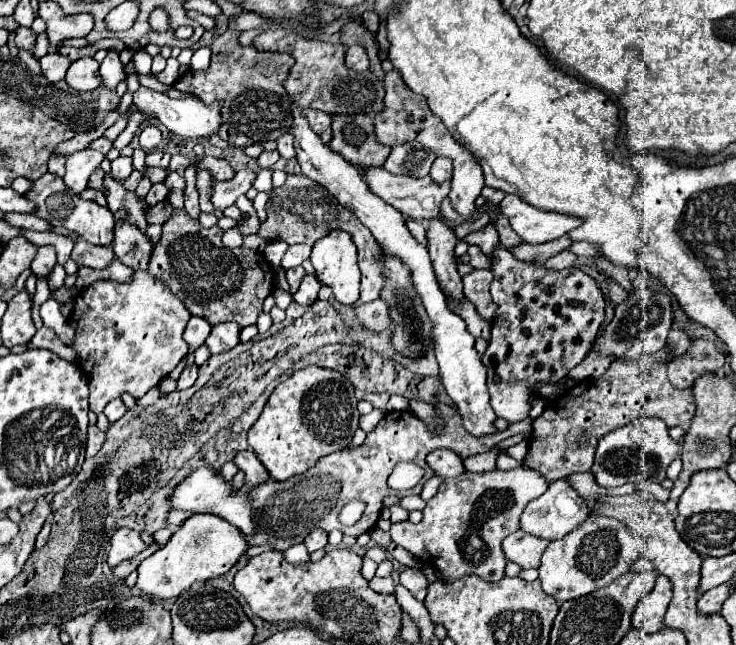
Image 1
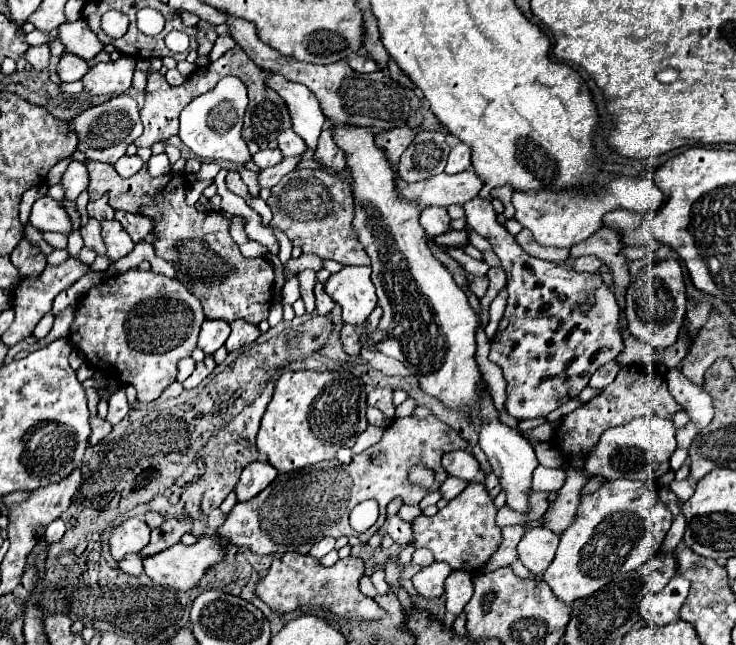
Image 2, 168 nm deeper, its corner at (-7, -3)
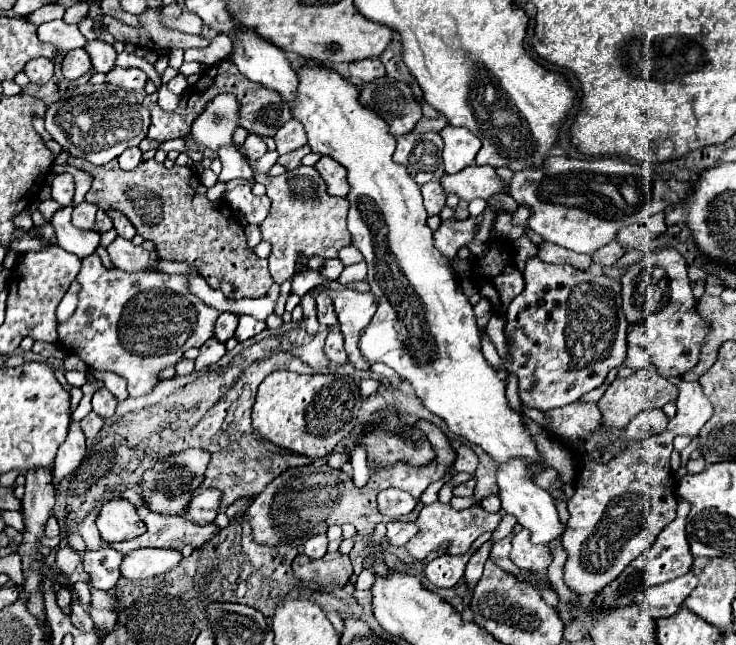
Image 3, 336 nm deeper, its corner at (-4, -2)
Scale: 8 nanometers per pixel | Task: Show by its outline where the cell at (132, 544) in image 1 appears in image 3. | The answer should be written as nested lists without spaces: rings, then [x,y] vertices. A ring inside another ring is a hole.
[[[113,498],[103,502],[97,516],[97,528],[105,542],[131,540],[145,532],[145,524],[139,518],[135,506],[125,498]]]

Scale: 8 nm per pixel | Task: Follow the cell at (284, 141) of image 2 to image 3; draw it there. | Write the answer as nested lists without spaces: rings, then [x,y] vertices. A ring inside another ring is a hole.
[[[291,118],[287,124],[283,124],[277,134],[275,134],[275,144],[277,144],[277,152],[279,154],[287,154],[291,150],[297,150],[301,148],[303,144],[307,144],[307,136],[305,136],[305,130],[303,126]]]

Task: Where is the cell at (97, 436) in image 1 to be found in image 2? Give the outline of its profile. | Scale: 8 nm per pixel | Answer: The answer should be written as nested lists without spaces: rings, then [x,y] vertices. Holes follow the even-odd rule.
[[[92,417],[90,419],[90,425],[92,425],[92,435],[90,435],[90,445],[98,445],[110,431],[112,431],[112,425],[106,421],[106,419],[100,419],[100,417]]]

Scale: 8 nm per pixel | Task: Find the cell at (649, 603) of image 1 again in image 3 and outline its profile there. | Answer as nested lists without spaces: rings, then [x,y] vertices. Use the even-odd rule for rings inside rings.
[[[689,572],[685,576],[669,580],[665,584],[651,586],[645,590],[643,608],[655,620],[663,618],[663,616],[673,616],[679,610],[679,606],[683,604],[683,600],[691,594],[691,590],[695,590],[697,584],[699,584],[699,580],[695,578],[695,574]]]

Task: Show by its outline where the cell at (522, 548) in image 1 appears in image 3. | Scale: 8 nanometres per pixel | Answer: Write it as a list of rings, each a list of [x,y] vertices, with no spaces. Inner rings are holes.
[[[525,528],[513,536],[513,550],[509,554],[515,566],[529,570],[529,572],[541,572],[547,570],[547,566],[553,560],[553,554],[547,546],[535,546],[531,544],[531,532]]]

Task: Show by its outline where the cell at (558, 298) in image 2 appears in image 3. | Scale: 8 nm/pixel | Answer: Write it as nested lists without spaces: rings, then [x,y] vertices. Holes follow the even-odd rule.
[[[529,258],[525,290],[509,304],[505,340],[511,356],[503,360],[509,372],[519,376],[519,398],[525,406],[553,410],[577,402],[585,392],[601,386],[611,368],[621,366],[627,354],[627,320],[621,310],[621,284],[599,274],[581,272],[573,266],[555,266]]]

